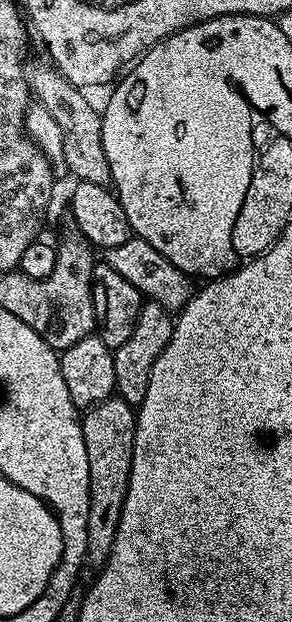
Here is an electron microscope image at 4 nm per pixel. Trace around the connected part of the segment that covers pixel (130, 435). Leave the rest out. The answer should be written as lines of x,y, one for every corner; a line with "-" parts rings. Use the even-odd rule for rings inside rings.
115,394
104,402
85,409
81,422
84,450
88,450
88,478
90,479
85,563
101,566
105,564
112,550
112,542
116,542
116,530
120,526
124,498
128,494
130,485
136,408
135,405

